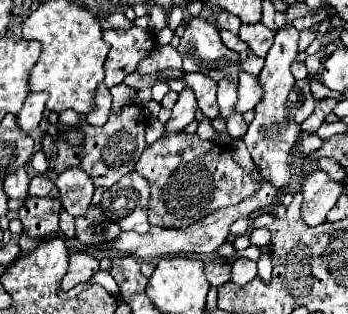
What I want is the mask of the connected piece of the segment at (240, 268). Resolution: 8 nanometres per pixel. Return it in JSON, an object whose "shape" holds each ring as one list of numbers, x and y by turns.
{"shape":[[247,258,237,260,237,262,231,266,233,282,235,282,235,284,247,284,249,280,253,280,253,278,257,276,255,266,257,266,257,264,255,264,253,260,247,260]]}

